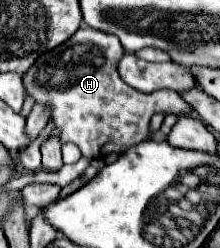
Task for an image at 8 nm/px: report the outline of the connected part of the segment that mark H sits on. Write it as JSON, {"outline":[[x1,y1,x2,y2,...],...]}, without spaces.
{"outline":[[80,28,68,42,42,54,22,76,26,96,50,108,50,122,60,130,60,142,72,142,88,160,120,154,150,138,150,118,156,112,190,114,192,108,174,90,142,94,118,76,118,60,124,56,120,40,92,28]]}

